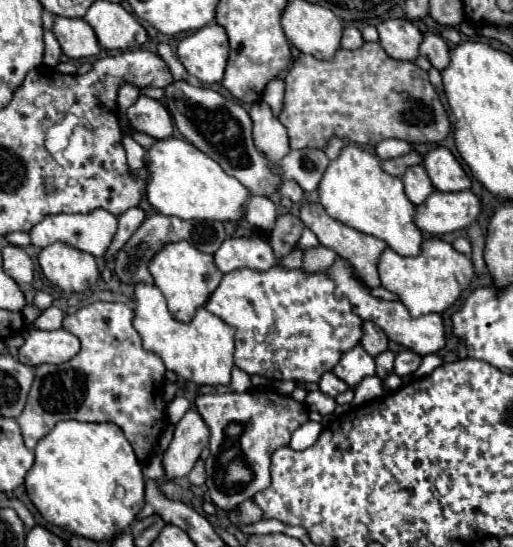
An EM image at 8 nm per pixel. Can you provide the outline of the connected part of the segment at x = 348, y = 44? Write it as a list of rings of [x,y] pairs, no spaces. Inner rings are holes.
[[[347,26],[343,30],[343,38],[341,38],[341,48],[347,48],[347,50],[355,50],[363,44],[363,38],[361,38],[361,32],[355,28],[355,26]]]

